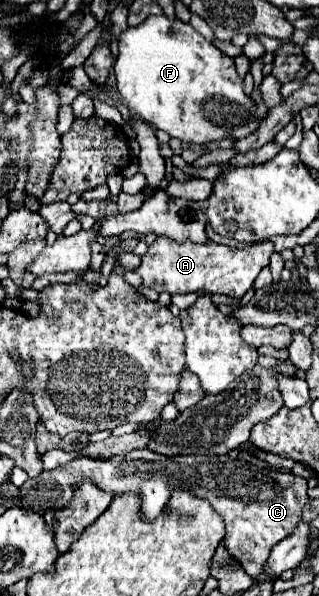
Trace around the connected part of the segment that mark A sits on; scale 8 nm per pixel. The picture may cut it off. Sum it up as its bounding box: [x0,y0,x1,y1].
[134,238,274,296]

